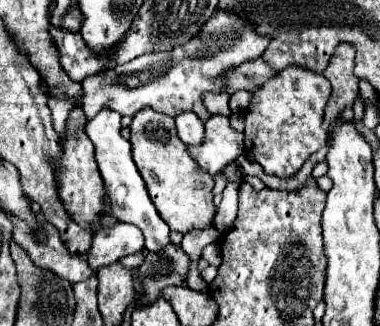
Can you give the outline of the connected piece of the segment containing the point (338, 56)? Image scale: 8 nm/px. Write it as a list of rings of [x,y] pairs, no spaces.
[[[340,44],[324,70],[324,76],[332,84],[332,94],[326,106],[324,122],[332,124],[348,106],[354,106],[358,98],[358,78],[354,76],[354,46]]]

